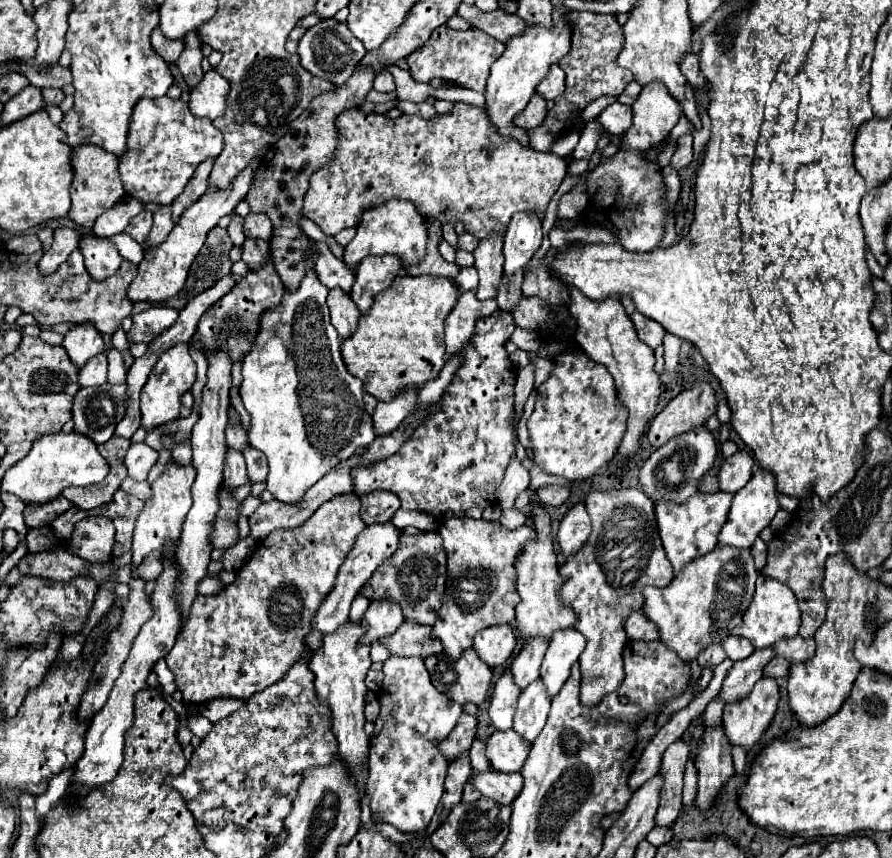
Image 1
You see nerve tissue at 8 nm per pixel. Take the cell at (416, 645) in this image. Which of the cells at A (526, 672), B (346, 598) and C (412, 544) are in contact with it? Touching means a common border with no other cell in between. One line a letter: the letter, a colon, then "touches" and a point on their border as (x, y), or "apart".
A: apart
B: apart
C: touches (417, 623)

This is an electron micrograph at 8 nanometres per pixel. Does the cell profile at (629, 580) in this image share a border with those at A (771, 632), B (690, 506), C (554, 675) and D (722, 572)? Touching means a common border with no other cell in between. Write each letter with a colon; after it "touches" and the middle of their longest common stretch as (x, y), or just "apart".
A: apart
B: touches (661, 539)
C: touches (585, 642)
D: touches (656, 587)

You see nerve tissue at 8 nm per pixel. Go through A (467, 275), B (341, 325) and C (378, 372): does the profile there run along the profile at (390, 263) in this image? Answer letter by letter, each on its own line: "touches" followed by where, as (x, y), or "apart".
A: apart
B: touches (354, 303)
C: touches (379, 292)

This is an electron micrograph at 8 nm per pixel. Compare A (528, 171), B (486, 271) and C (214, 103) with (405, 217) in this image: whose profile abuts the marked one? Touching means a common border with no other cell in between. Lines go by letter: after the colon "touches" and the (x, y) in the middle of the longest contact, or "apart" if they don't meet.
A: touches (390, 200)
B: apart
C: apart

